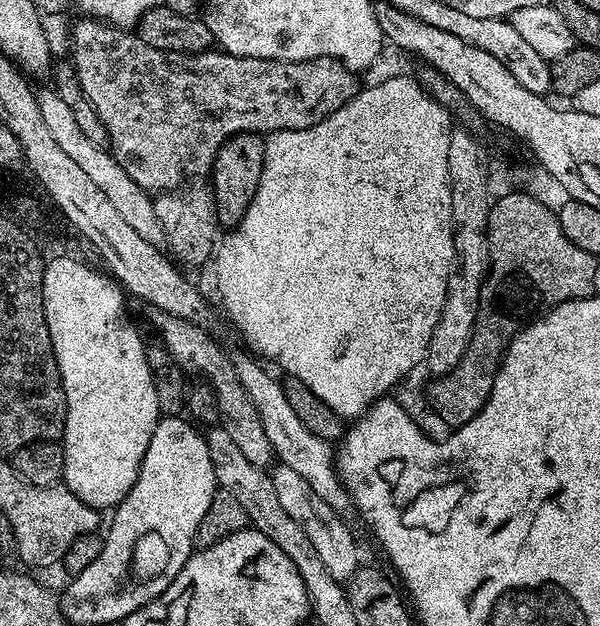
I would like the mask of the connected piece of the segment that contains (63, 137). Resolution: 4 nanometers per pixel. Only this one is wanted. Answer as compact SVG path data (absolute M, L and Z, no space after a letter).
M49 93L47 96L44 94L41 106L49 125L49 133L53 133L53 141L57 141L57 145L61 145L61 149L65 149L65 153L69 153L69 157L73 157L77 165L81 165L81 170L89 177L89 181L93 181L93 185L97 185L97 189L101 189L101 193L105 193L105 197L113 201L113 209L117 209L121 217L125 217L125 221L129 221L129 225L133 225L133 229L137 229L137 233L145 237L145 241L158 244L164 238L164 231L154 212L152 196L139 187L133 177L129 177L129 173L125 173L123 166L115 160L115 156L106 146L94 144L81 133L70 108L55 93Z

